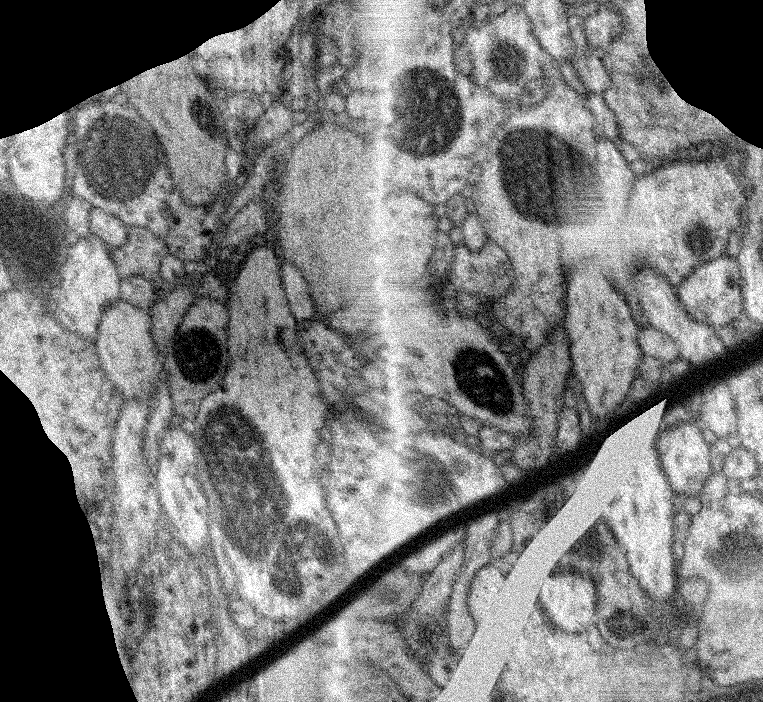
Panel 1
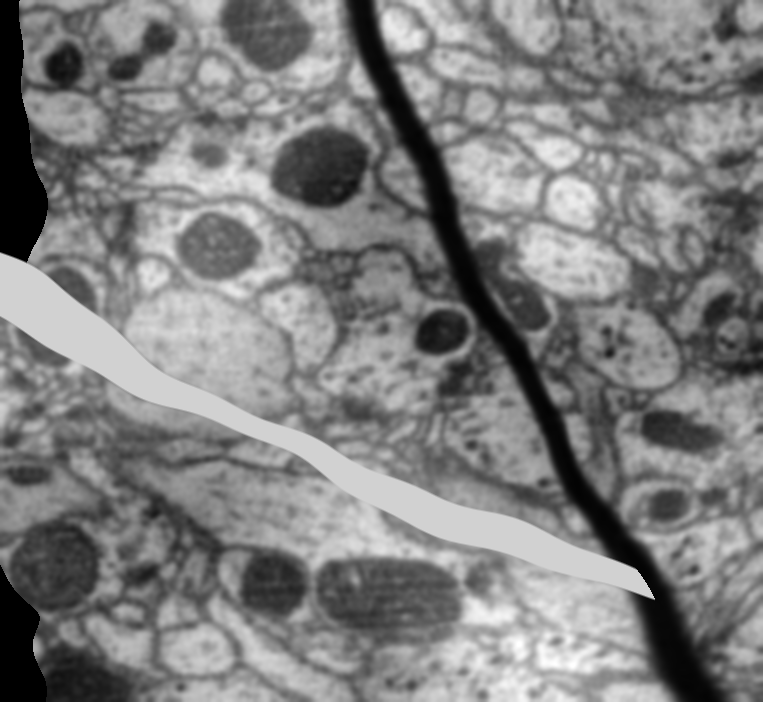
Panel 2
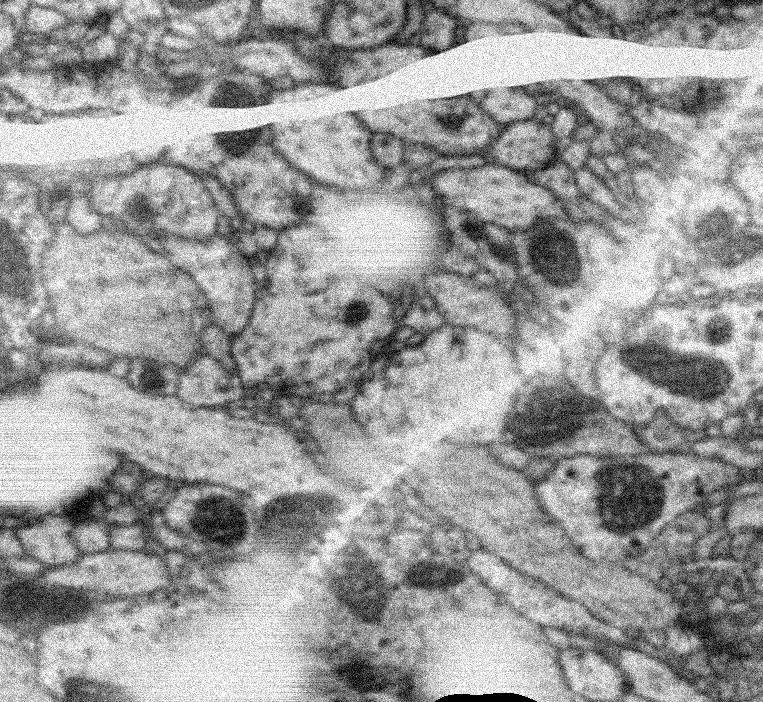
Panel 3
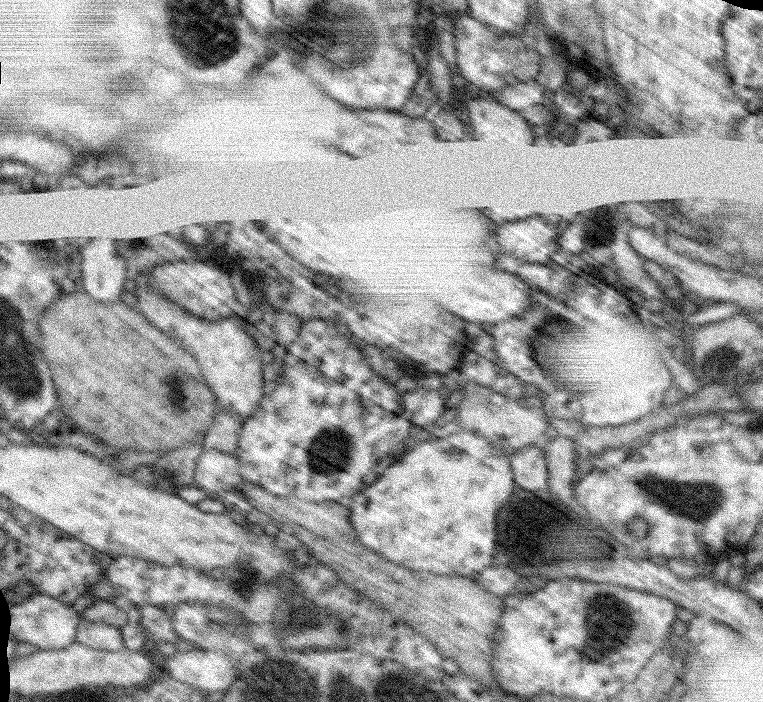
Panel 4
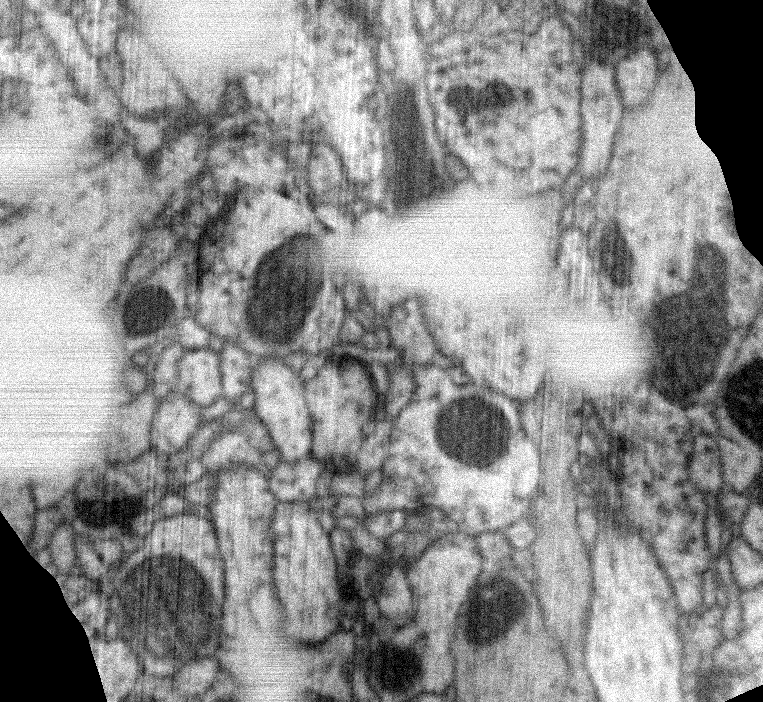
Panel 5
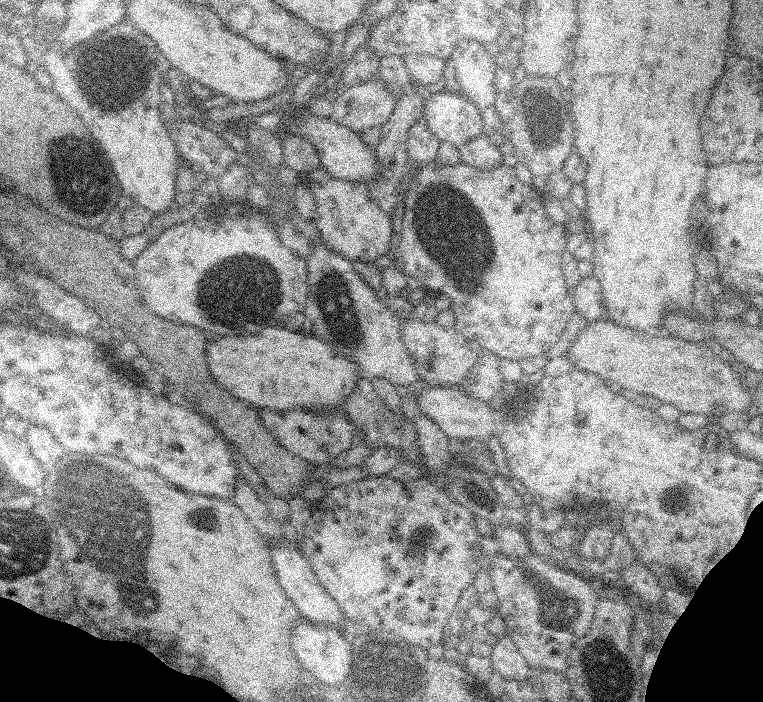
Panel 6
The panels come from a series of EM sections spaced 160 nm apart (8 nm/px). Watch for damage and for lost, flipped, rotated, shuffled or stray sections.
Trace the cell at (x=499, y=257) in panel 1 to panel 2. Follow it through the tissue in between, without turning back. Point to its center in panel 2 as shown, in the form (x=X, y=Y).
(x=399, y=355)

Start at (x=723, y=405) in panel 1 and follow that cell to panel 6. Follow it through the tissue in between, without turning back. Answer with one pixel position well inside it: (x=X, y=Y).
(x=428, y=70)

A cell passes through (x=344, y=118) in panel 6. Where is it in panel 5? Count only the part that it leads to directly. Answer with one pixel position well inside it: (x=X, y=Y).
(x=229, y=445)

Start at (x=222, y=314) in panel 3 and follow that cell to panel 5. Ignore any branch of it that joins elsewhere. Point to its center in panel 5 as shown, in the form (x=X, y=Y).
(x=418, y=659)

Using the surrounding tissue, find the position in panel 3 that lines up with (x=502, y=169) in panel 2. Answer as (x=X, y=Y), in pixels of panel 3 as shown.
(x=475, y=123)

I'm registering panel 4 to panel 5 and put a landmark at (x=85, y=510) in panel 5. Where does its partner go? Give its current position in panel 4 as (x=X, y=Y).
(x=444, y=2)

